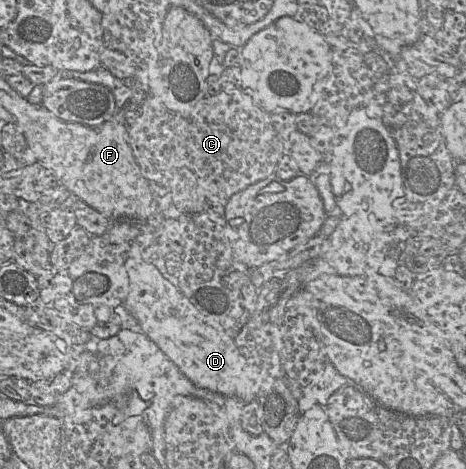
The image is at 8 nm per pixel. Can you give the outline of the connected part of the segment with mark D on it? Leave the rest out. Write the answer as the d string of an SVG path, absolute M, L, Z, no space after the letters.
M127 257L124 261L129 277L129 292L124 302L125 309L136 319L138 329L152 340L179 370L197 387L244 402L256 399L270 375L267 369L249 362L240 352L218 322L202 314L163 274L150 262L141 258Z

